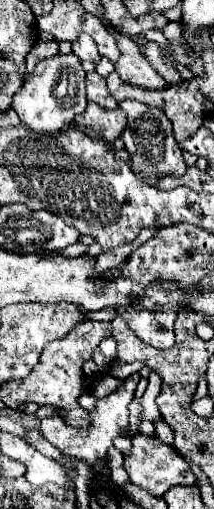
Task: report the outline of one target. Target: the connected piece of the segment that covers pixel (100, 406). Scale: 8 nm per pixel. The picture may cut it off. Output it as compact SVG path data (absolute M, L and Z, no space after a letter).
M133 373L131 377L123 379L113 393L99 399L95 405L95 411L91 411L91 429L71 429L71 425L63 425L63 421L59 421L59 417L49 417L49 419L41 421L41 435L49 443L53 443L59 451L85 459L89 465L93 465L97 459L105 459L107 447L113 445L113 439L129 429L127 405L131 403L131 399L135 395L137 383L139 383L139 373Z

